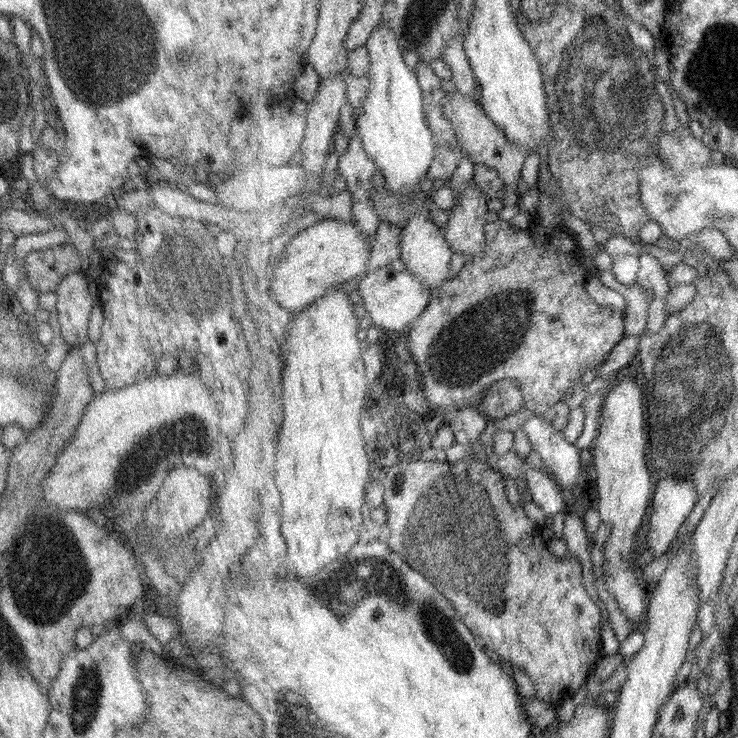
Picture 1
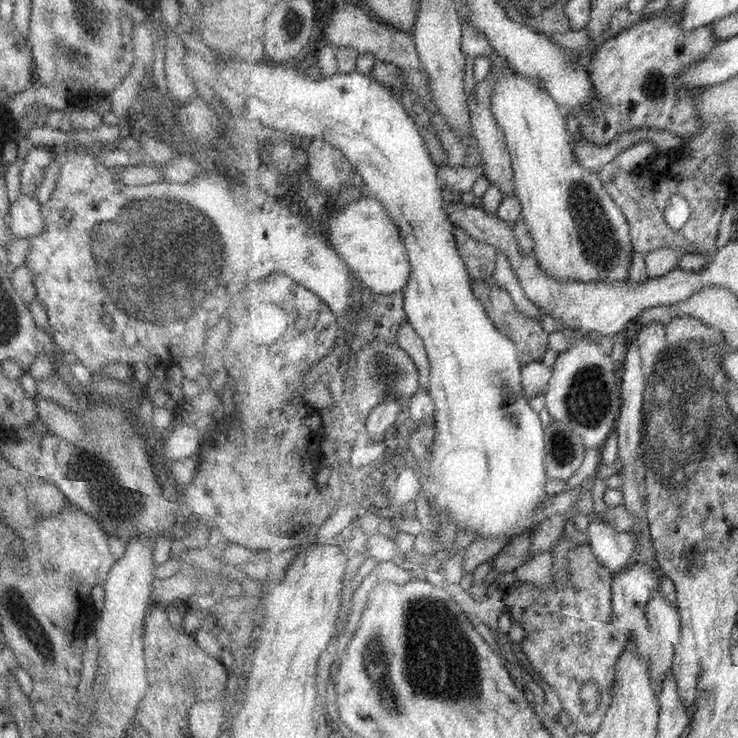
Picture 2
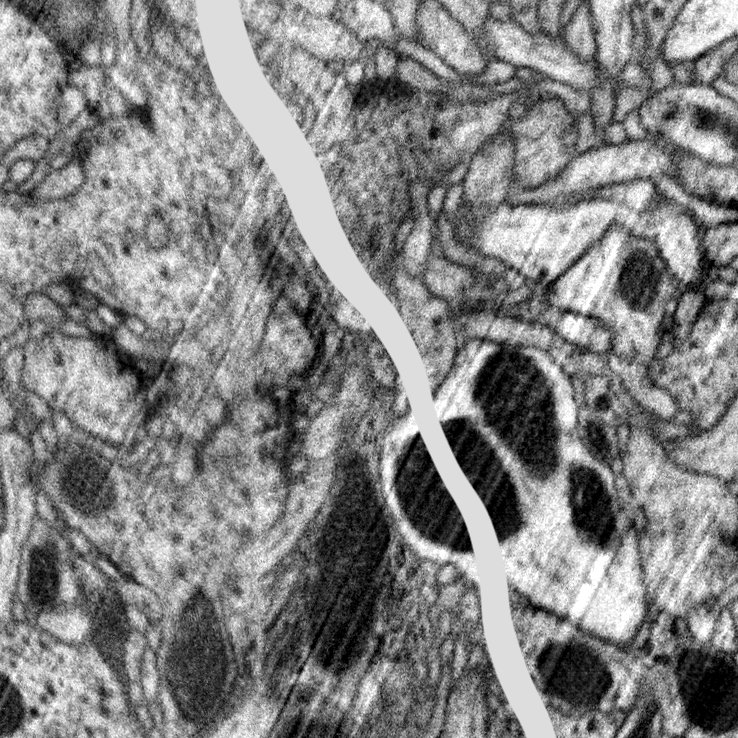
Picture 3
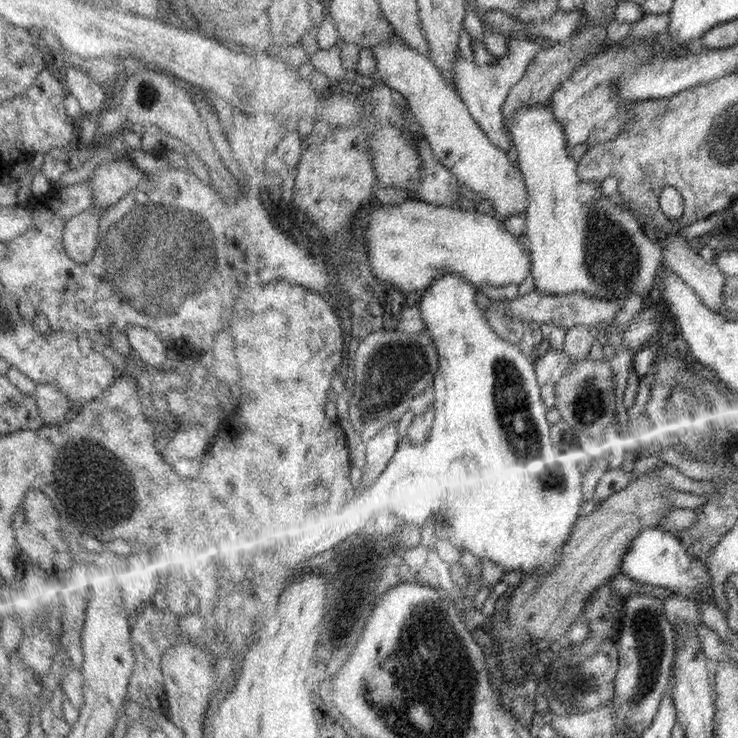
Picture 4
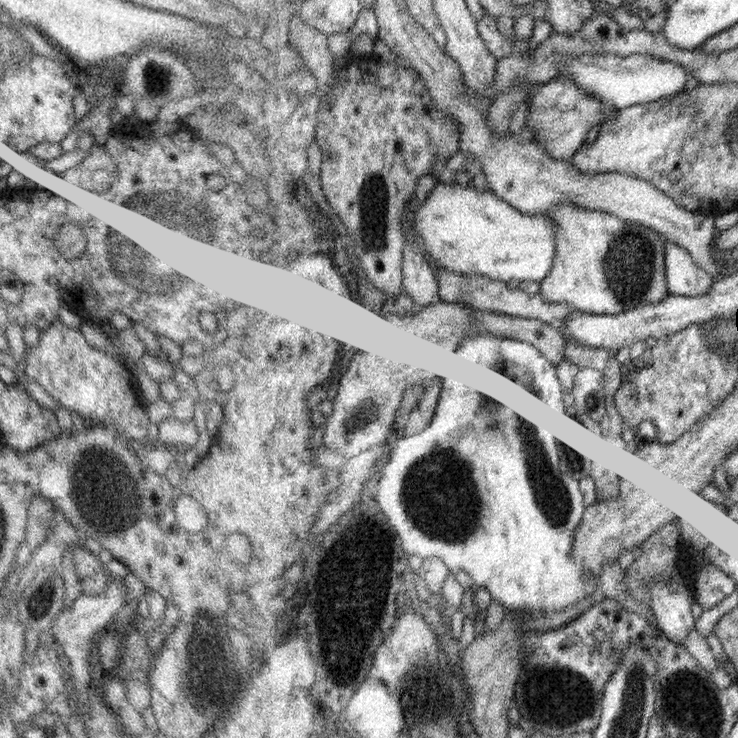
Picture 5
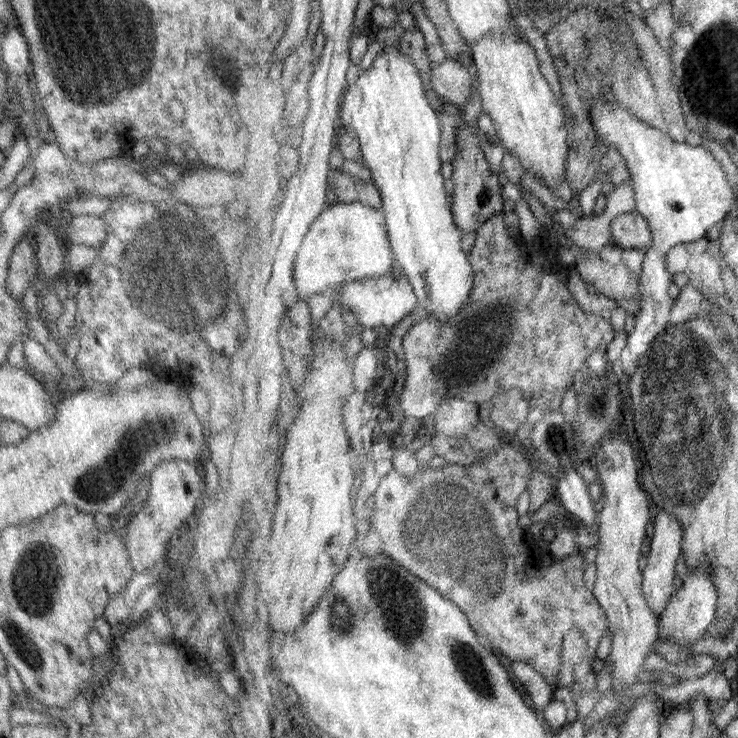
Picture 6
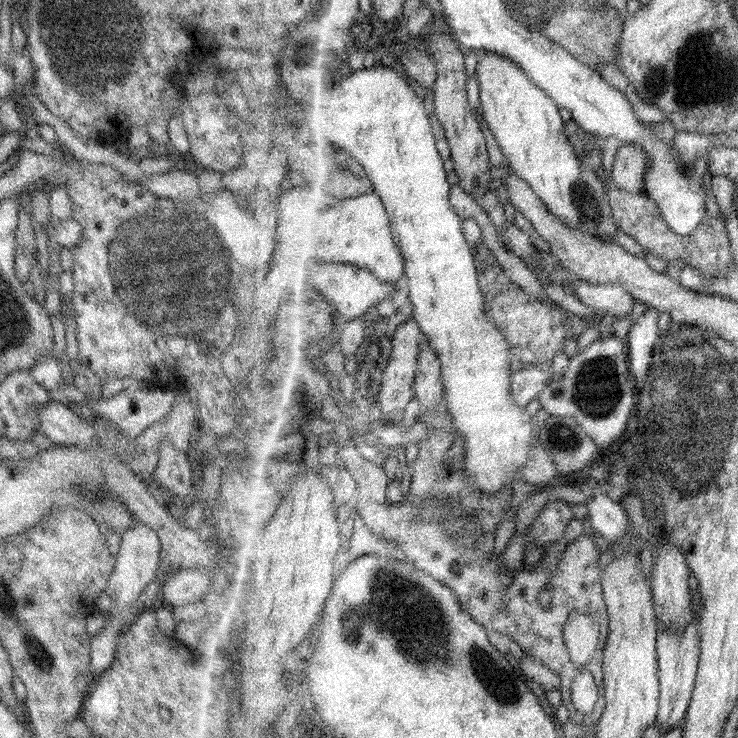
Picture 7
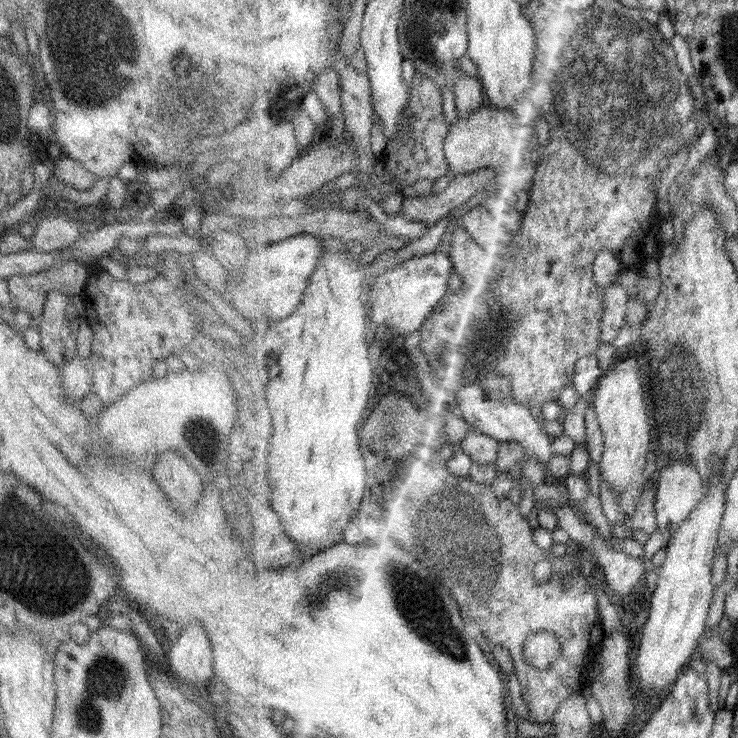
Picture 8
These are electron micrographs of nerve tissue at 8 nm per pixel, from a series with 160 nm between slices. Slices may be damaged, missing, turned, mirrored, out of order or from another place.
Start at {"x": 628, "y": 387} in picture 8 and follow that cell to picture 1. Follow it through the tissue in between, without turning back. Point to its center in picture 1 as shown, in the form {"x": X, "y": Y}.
{"x": 626, "y": 488}

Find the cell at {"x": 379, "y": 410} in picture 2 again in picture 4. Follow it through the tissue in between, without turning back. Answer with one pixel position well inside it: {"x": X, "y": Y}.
{"x": 378, "y": 453}

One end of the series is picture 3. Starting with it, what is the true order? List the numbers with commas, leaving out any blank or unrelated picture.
3, 5, 4, 2, 7, 6, 1, 8

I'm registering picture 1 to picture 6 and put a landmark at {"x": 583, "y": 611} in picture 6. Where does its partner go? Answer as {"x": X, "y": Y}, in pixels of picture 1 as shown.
{"x": 583, "y": 605}

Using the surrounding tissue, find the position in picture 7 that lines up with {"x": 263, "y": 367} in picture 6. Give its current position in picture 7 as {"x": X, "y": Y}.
{"x": 258, "y": 367}

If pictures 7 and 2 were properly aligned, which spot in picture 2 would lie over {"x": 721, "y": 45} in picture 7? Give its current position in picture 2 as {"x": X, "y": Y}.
{"x": 721, "y": 51}

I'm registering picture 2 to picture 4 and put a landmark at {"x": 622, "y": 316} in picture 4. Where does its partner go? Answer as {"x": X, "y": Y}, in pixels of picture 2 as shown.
{"x": 624, "y": 317}

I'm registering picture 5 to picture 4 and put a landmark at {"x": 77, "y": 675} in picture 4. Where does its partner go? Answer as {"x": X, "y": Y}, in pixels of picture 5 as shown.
{"x": 57, "y": 678}

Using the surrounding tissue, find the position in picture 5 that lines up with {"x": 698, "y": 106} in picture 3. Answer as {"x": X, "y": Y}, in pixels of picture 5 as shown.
{"x": 689, "y": 105}

